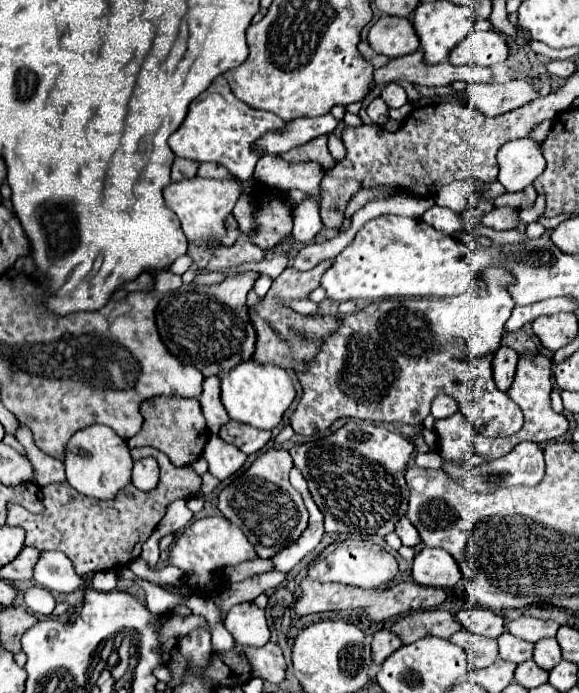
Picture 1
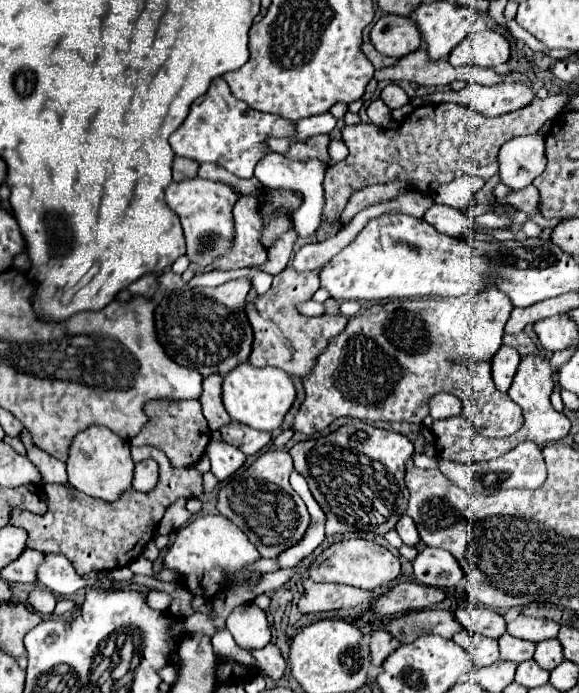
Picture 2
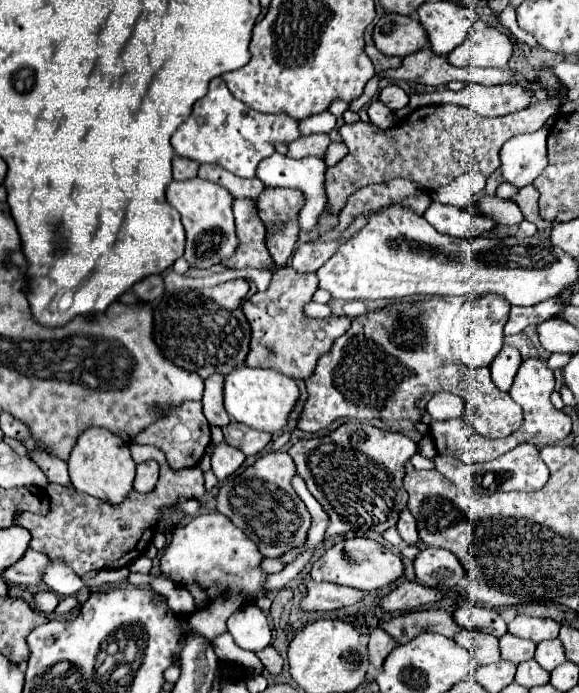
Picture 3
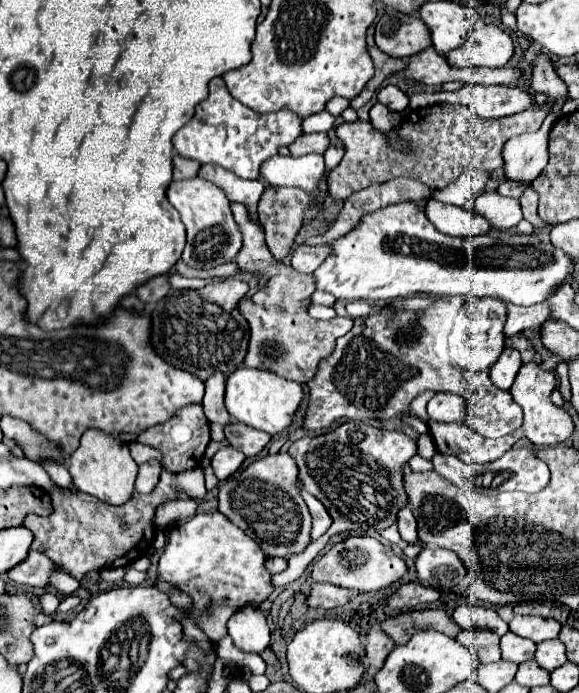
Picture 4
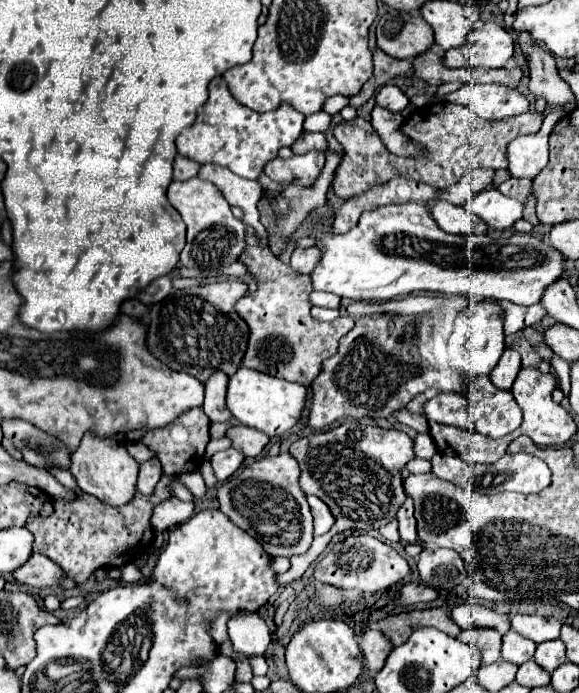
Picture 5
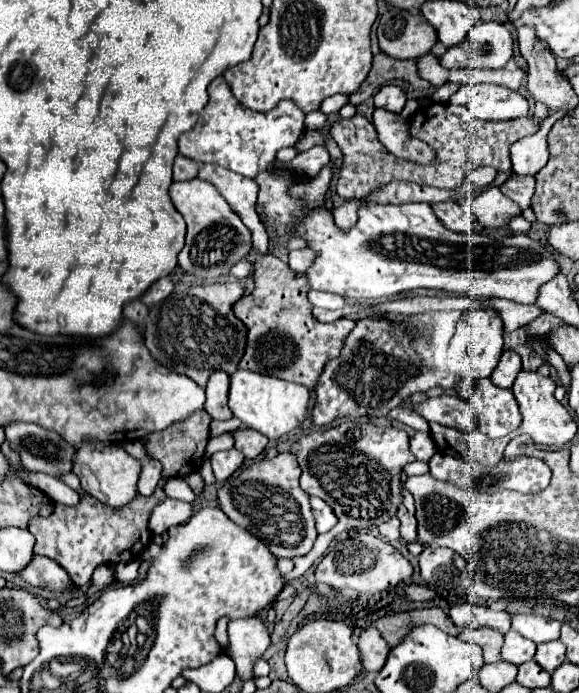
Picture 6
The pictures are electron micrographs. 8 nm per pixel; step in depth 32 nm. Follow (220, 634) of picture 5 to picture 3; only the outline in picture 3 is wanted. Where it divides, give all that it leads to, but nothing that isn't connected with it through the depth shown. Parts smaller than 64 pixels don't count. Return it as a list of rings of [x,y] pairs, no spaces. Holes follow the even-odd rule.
[[[214,600],[206,610],[198,610],[190,616],[188,626],[196,632],[202,632],[208,640],[214,640],[218,634],[226,632],[228,616],[240,606],[240,600]]]

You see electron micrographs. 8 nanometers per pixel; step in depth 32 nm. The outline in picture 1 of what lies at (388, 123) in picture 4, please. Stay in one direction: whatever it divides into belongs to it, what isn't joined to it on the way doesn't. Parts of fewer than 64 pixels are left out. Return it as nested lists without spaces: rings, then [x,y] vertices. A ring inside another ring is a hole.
[[[374,98],[374,100],[368,104],[366,112],[368,112],[368,116],[372,118],[374,124],[384,124],[384,122],[388,120],[388,108],[386,108],[386,104],[384,104],[382,98]]]

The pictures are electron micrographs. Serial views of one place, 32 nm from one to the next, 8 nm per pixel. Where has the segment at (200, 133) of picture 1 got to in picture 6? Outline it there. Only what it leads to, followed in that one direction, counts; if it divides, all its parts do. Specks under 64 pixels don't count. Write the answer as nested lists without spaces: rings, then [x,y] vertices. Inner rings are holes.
[[[224,76],[210,82],[208,94],[208,106],[198,124],[178,138],[178,152],[200,164],[218,164],[240,176],[256,178],[274,162],[280,148],[294,146],[304,132],[304,112],[290,100],[282,100],[270,112],[254,112],[234,98]]]

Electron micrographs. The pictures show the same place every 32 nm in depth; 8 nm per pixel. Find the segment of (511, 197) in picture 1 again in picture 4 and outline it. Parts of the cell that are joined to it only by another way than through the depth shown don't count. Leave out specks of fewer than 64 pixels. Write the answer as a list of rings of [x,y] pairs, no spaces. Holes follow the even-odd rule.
[[[529,186],[521,198],[519,199],[523,218],[529,221],[535,228],[543,228],[547,224],[544,223],[537,214],[538,194]]]

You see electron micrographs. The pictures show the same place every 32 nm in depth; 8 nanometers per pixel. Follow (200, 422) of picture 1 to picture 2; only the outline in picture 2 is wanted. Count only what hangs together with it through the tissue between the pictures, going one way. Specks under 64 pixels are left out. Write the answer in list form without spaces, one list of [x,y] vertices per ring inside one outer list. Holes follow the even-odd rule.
[[[154,400],[144,406],[144,412],[148,416],[148,424],[144,424],[142,432],[130,440],[130,446],[152,444],[162,450],[176,468],[194,466],[202,458],[204,448],[210,442],[210,428],[204,420],[198,400]]]

